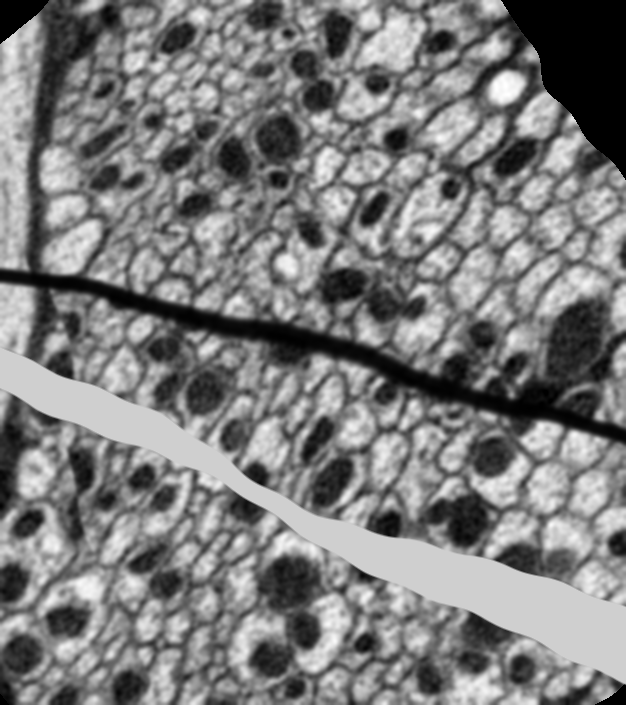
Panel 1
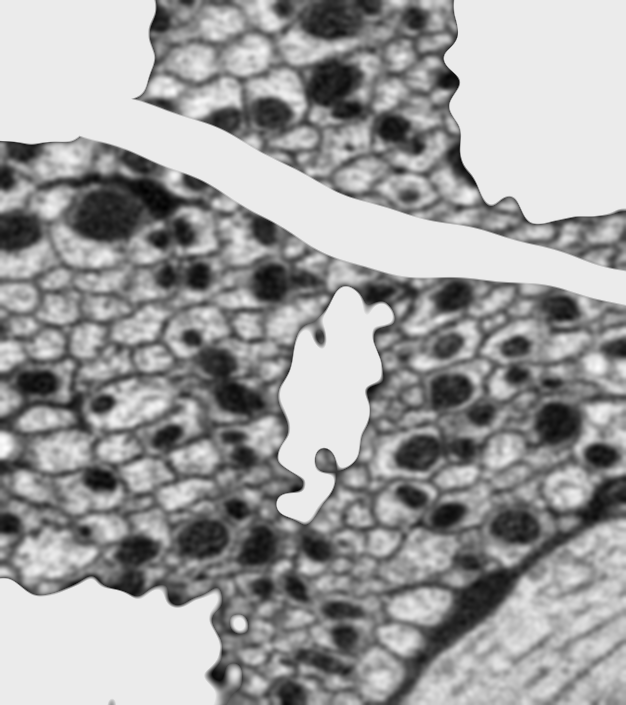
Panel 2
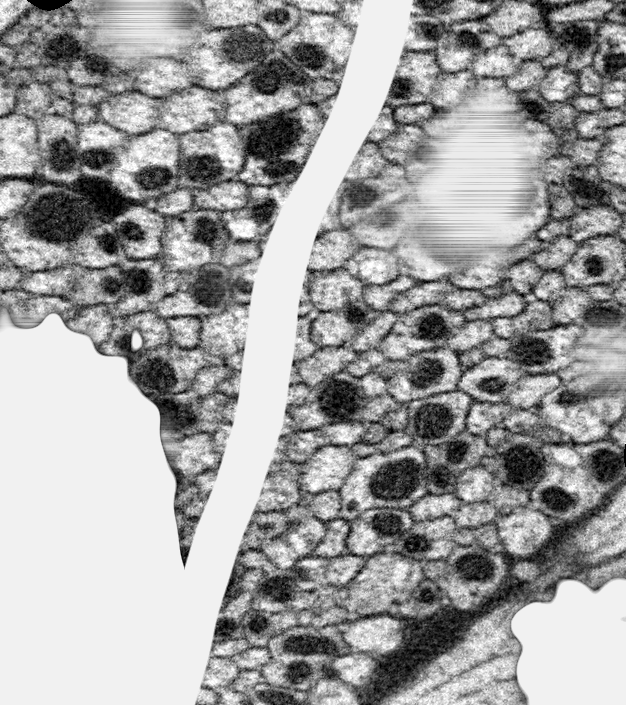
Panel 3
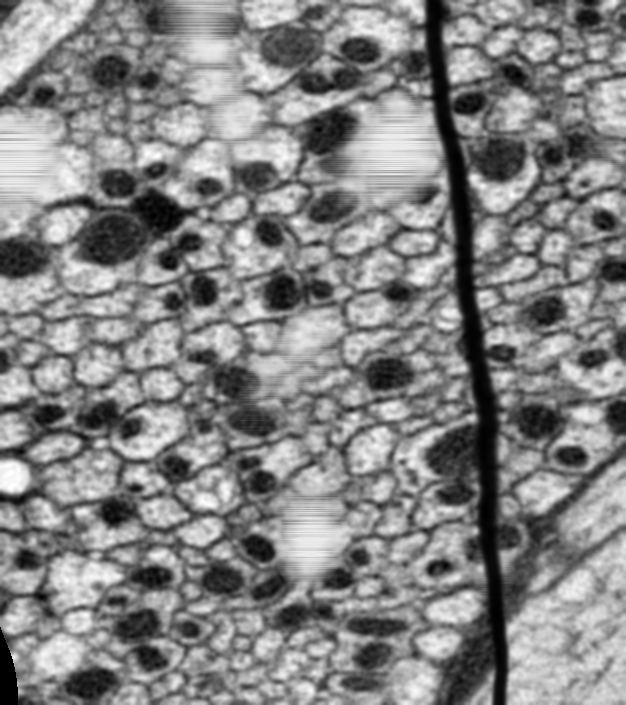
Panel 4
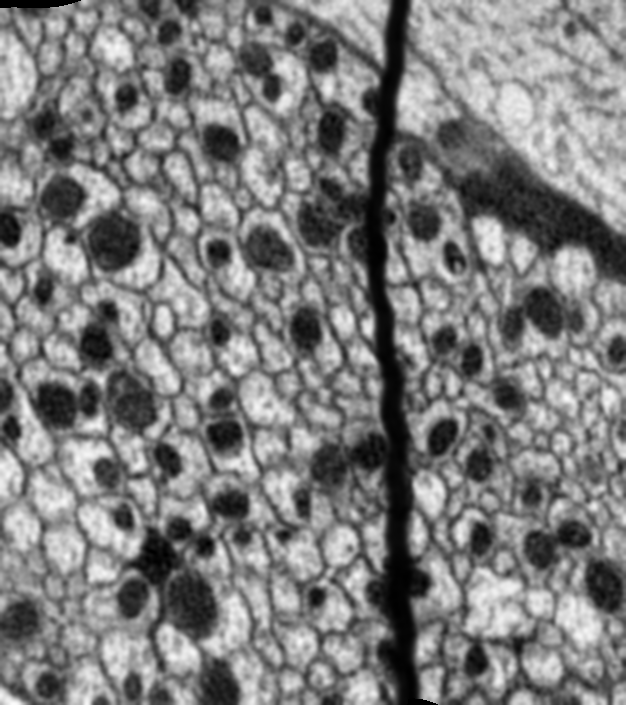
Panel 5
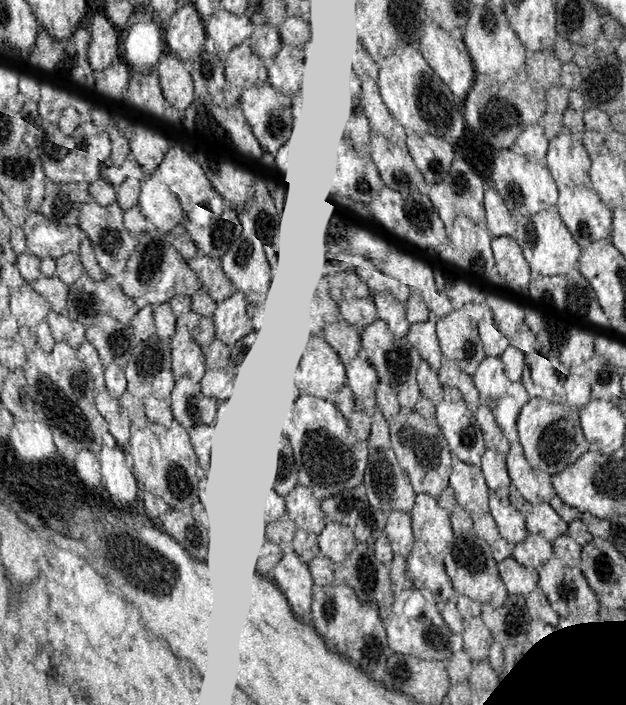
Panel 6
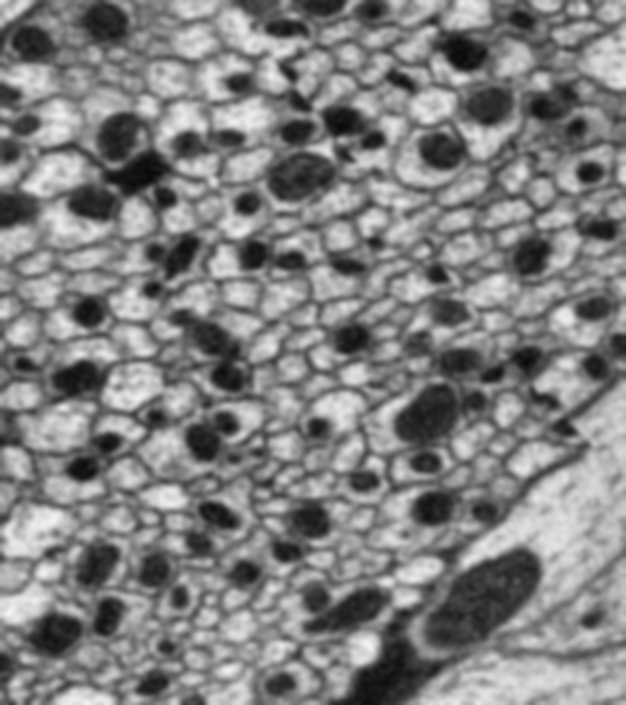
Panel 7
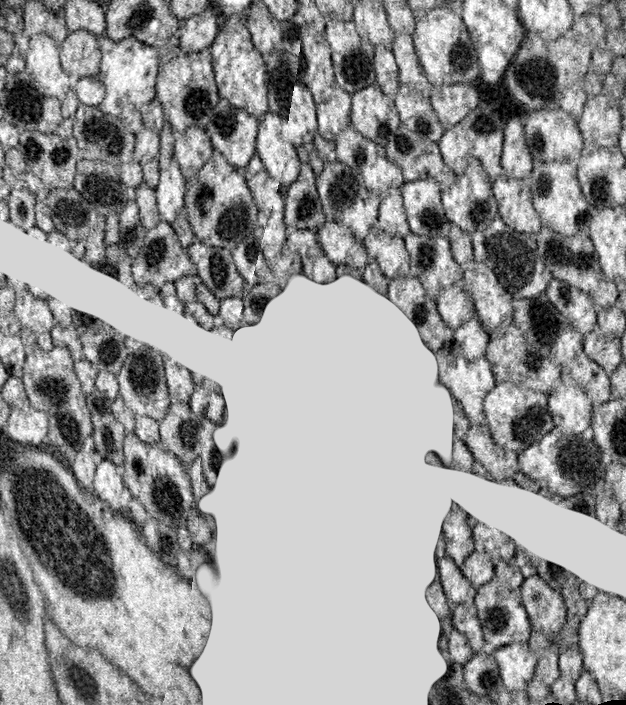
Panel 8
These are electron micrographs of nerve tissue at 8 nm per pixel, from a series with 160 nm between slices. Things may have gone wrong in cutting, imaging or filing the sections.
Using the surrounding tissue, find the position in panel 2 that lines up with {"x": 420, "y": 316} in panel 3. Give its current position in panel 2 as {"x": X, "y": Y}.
{"x": 442, "y": 289}

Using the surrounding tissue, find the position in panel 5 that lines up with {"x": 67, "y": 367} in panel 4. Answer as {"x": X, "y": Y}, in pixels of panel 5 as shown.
{"x": 332, "y": 638}

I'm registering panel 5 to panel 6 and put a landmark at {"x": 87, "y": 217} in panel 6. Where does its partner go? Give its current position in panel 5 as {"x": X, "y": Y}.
{"x": 501, "y": 482}

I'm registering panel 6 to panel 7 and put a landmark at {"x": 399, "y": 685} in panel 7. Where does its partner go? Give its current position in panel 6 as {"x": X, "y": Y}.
{"x": 9, "y": 482}

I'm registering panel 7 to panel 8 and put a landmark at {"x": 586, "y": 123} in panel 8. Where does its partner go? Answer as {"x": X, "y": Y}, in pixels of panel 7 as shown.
{"x": 172, "y": 91}

